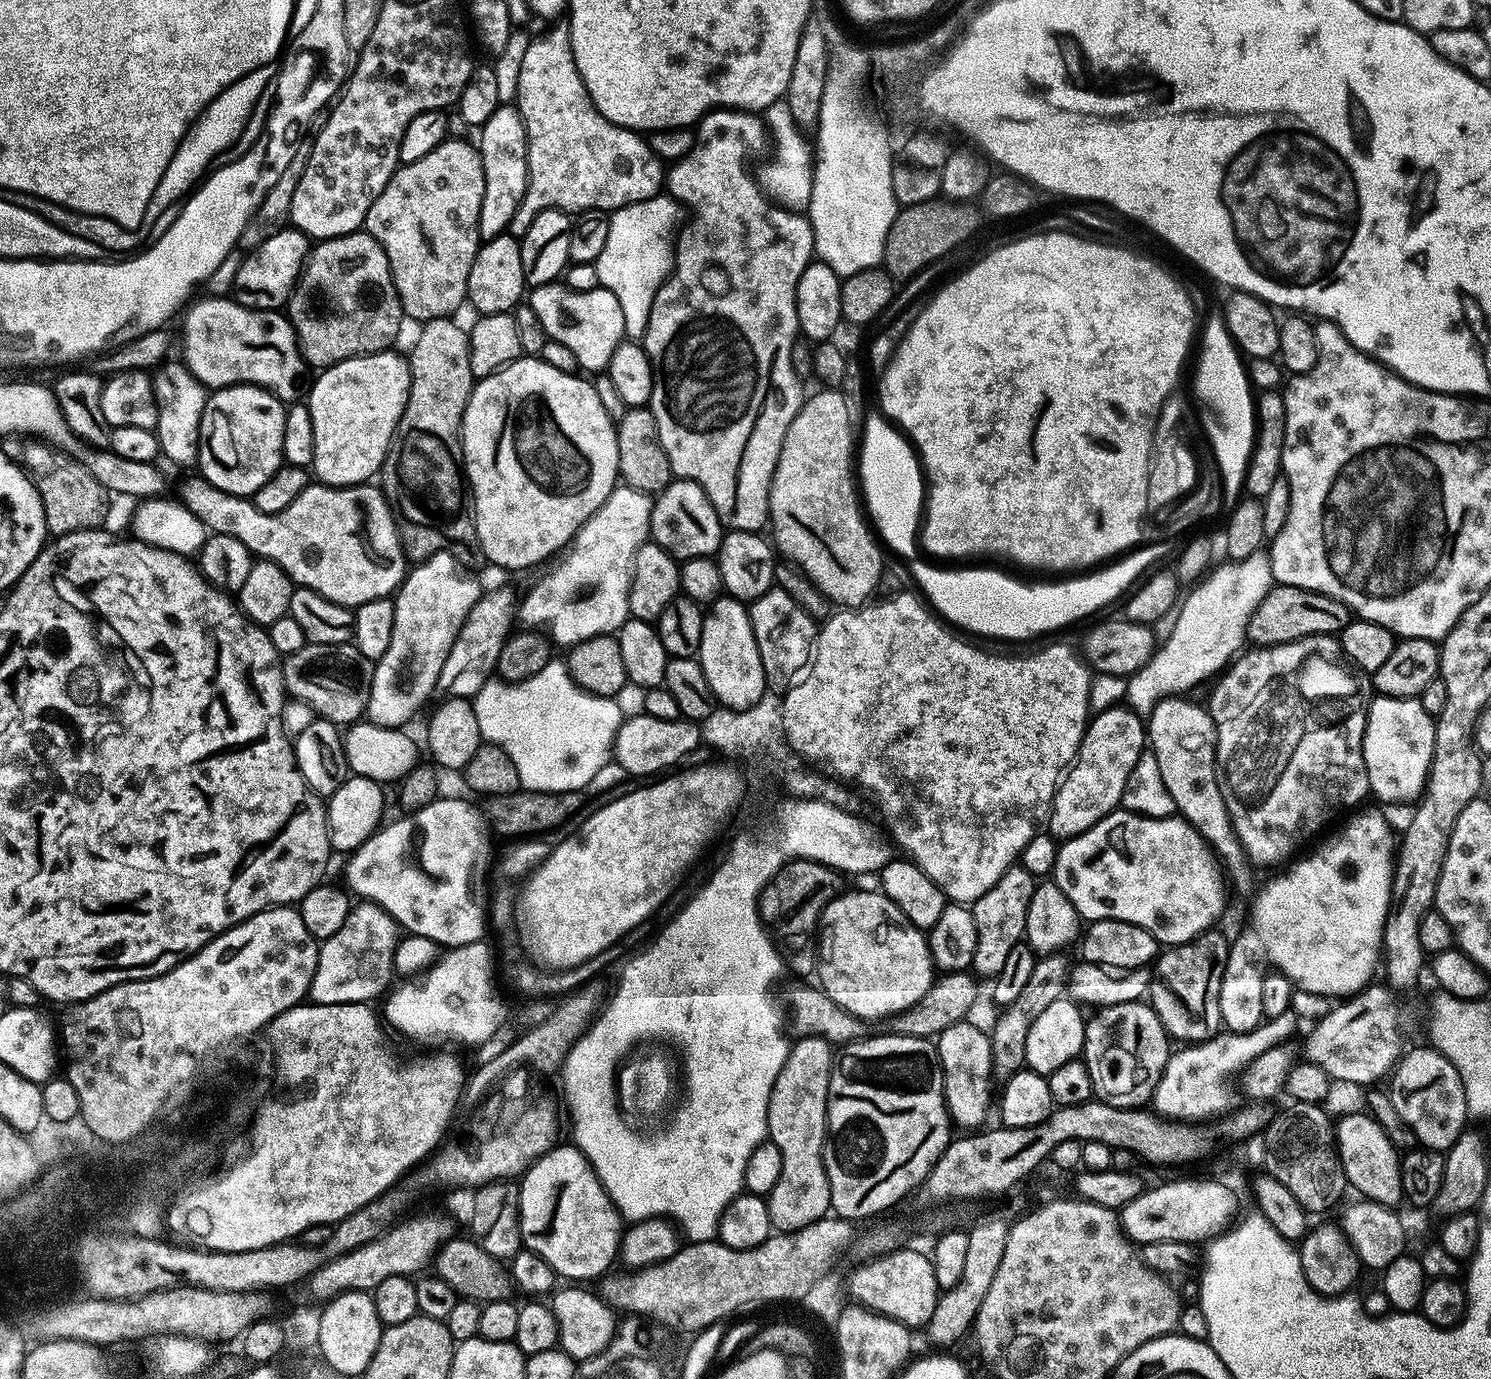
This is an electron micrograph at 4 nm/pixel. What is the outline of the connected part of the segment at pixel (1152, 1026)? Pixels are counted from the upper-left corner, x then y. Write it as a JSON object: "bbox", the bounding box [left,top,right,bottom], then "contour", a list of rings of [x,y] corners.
{"bbox":[1082,1002,1170,1110],"contour":[[[1145,1002],[1134,1004],[1115,1004],[1109,1008],[1099,1009],[1096,1017],[1089,1019],[1084,1026],[1084,1051],[1082,1059],[1086,1070],[1090,1070],[1092,1094],[1104,1104],[1125,1110],[1136,1110],[1151,1101],[1156,1090],[1156,1083],[1164,1072],[1170,1055],[1168,1036],[1164,1033],[1164,1024],[1160,1016]]]}

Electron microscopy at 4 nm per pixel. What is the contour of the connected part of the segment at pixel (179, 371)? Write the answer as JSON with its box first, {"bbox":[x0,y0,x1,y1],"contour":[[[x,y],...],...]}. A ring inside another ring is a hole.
{"bbox":[151,362,209,464],"contour":[[[164,362],[151,373],[152,393],[156,399],[155,433],[163,459],[176,464],[197,463],[200,455],[200,423],[209,393],[183,363]]]}

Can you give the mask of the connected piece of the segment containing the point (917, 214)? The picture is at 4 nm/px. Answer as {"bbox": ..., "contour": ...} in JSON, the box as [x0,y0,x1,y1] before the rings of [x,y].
{"bbox":[883,202,975,281],"contour":[[[929,202],[919,204],[916,208],[904,208],[897,213],[889,233],[886,234],[883,271],[893,281],[908,280],[927,264],[932,264],[935,260],[942,259],[947,252],[954,251],[975,228],[972,212],[963,203]]]}

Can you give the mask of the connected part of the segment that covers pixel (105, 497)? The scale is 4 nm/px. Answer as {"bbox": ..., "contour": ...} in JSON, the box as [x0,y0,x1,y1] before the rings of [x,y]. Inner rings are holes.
{"bbox":[23,442,110,537],"contour":[[[46,442],[42,448],[28,448],[28,452],[24,452],[24,460],[28,460],[28,465],[23,469],[40,495],[46,526],[53,537],[96,530],[103,525],[110,494],[75,456],[69,456],[67,452]]]}

